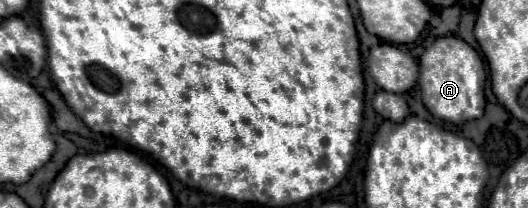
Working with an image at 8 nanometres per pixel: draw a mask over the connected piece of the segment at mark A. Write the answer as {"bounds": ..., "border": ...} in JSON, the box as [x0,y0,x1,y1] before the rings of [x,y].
{"bounds":[420,37,484,125],"border":[[[438,37],[420,57],[420,93],[426,109],[452,125],[460,125],[484,115],[484,61],[480,55],[460,37]]]}

